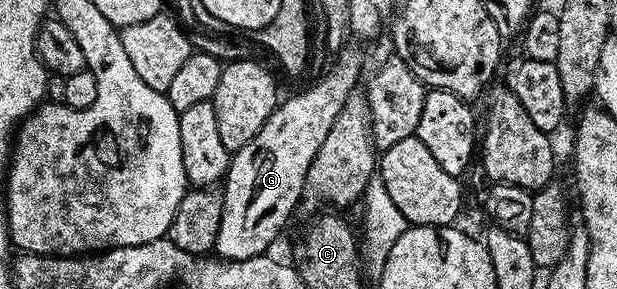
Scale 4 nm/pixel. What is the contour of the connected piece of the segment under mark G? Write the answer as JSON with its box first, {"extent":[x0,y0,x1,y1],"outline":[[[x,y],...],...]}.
{"extent":[215,46,361,260],"outline":[[[352,46],[342,48],[334,60],[337,61],[330,66],[329,73],[314,88],[307,89],[302,96],[282,99],[271,118],[263,122],[263,130],[247,146],[232,153],[223,181],[225,205],[215,249],[220,259],[246,260],[266,255],[289,215],[298,211],[307,170],[335,118],[339,118],[343,102],[360,85],[357,83],[361,80],[361,56]]]}

